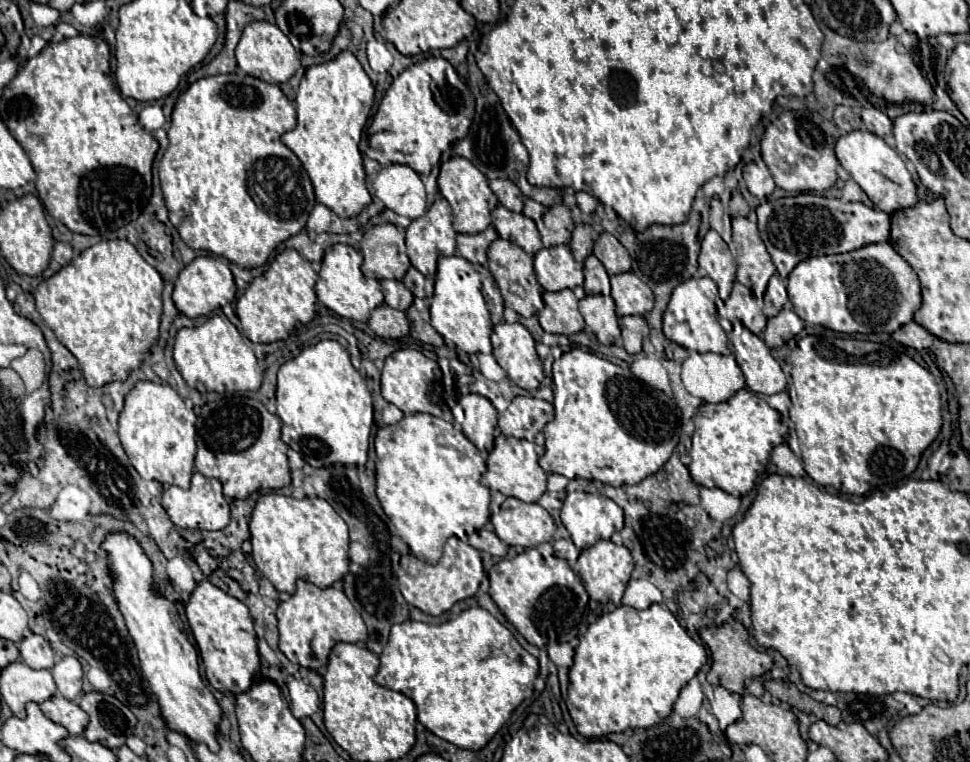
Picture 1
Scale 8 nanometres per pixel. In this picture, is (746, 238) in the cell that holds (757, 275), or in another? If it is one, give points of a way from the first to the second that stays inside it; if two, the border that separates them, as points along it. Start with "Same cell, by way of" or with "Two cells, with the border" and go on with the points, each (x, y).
Same cell, by way of (757, 271)

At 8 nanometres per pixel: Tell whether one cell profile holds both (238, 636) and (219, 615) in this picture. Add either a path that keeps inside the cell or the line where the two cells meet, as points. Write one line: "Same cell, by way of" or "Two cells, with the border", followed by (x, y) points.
Same cell, by way of (230, 624)

